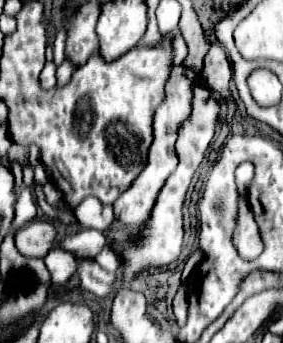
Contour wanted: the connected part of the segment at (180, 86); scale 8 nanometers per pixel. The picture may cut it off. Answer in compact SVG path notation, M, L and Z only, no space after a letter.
M176 32L172 36L172 52L174 52L174 62L172 62L172 74L168 76L168 82L164 86L164 102L158 106L156 114L154 114L154 140L152 140L152 146L148 150L148 162L144 166L144 170L140 172L140 176L136 178L136 182L132 182L132 186L114 202L114 214L116 214L116 220L124 222L128 230L136 232L140 230L140 226L144 226L144 222L150 218L150 210L156 202L156 196L160 192L160 188L164 186L164 182L168 180L168 176L174 172L176 164L178 164L178 158L176 158L176 138L178 138L178 124L190 114L190 98L192 98L192 86L198 78L198 72L196 70L190 70L184 66L184 58L188 54L188 48L186 48L186 42L182 38L180 32Z

